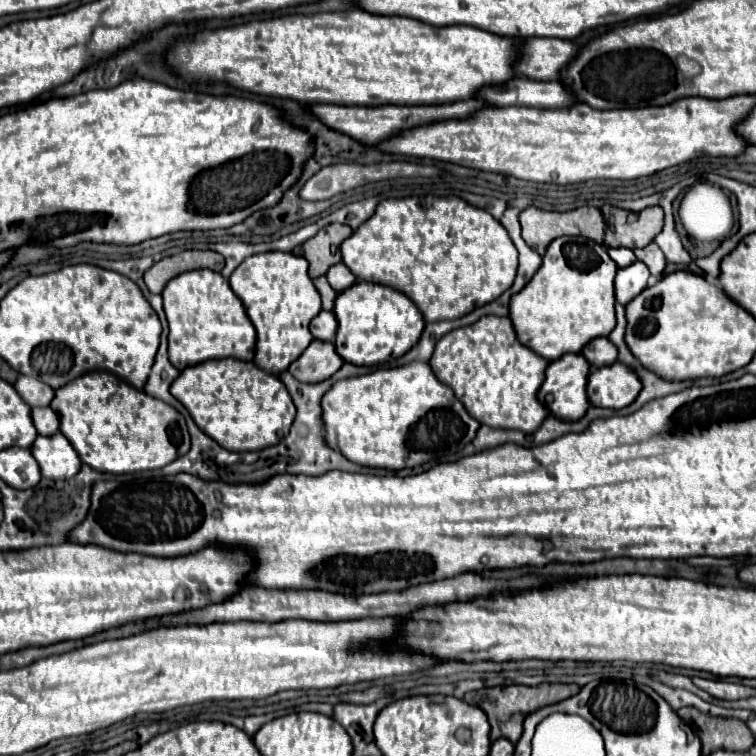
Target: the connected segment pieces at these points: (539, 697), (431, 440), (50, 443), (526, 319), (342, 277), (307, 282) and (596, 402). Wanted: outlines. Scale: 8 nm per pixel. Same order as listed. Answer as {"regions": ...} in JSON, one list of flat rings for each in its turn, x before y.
{"regions":[[[540,684,540,686,494,686,494,688,482,688,474,694,470,694,474,698,474,704,480,706,486,716,488,716,488,722,492,726,490,730,490,738,496,740,496,738,508,738,512,744,518,742,518,738,522,736,522,722,524,718,542,708,542,706,548,706,548,704,556,704,556,702,562,702,574,694,580,692,580,686,576,684]],[[412,362,406,366,380,368,366,376,348,378,336,382,322,398,324,406,324,426,326,426,326,442,334,450,342,450,342,454,364,466,382,466,390,470,400,470,406,466,418,466,428,460,444,454,460,452,472,438,480,424,470,418,462,402,454,396,450,386,440,384,440,380,432,374,428,362]],[[60,432,54,436,38,436,30,452,40,464,42,476,50,480,72,478,82,466,76,450,72,450,72,444]],[[562,236,556,238,542,260,540,270,534,278,510,300,510,320,514,324,518,340,534,350,536,354,556,360,568,352,580,352,592,338,608,336,612,326,616,326,614,318,614,276,616,276,616,262,608,256,604,244,596,244,588,238,580,236]],[[334,264,334,266,328,270,326,278,328,278,330,286,332,286,336,292,342,292,342,290,350,288,350,286,356,282,354,274,352,274,344,264]],[[286,252,256,254,246,258,228,282,256,328,254,364,270,374,284,372,312,342,308,324,322,310,320,294,308,276,306,258]],[[622,362,602,366,600,370,594,370,588,378,590,404,600,408,624,408,632,400,636,400,640,390,642,382,638,374]]]}

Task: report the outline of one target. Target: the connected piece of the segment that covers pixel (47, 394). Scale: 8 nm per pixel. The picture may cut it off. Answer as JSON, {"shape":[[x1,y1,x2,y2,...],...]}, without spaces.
{"shape":[[18,376,16,384,14,384,16,392,22,396,22,400,30,407,46,407,49,406,54,398,54,390,36,380,36,378,28,378,28,376]]}

